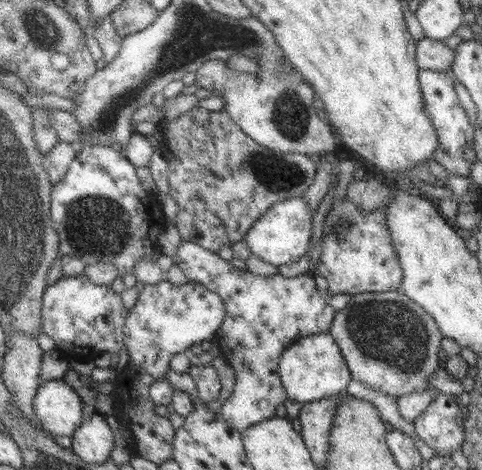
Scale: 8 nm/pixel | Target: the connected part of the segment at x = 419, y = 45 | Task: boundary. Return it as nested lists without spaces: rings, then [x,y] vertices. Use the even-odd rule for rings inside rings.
[[[424,37],[416,42],[415,63],[421,70],[445,71],[451,66],[454,50],[448,48],[441,41]]]

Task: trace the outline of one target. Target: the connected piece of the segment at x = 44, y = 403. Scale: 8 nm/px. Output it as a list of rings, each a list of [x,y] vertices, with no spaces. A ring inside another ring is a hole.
[[[62,377],[43,381],[33,406],[46,431],[72,437],[85,420],[83,403],[80,393]]]

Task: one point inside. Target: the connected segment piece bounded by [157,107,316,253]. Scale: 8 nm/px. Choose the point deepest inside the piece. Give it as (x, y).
(222, 181)

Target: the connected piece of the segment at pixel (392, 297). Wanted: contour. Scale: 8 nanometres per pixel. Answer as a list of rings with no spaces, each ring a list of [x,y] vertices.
[[[400,290],[365,291],[359,295],[352,295],[344,308],[339,309],[333,316],[328,332],[341,351],[341,356],[351,372],[350,377],[357,382],[363,382],[365,386],[377,392],[391,396],[395,401],[403,394],[429,389],[427,378],[439,367],[437,352],[439,352],[440,340],[444,336],[437,328],[433,317]]]

